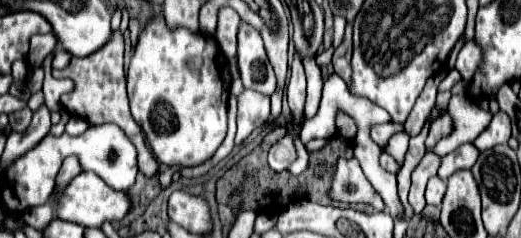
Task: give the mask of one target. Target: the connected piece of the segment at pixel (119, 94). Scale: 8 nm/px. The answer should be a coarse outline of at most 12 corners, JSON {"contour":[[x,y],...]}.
{"contour":[[119,31],[99,53],[53,69],[75,91],[69,113],[93,125],[123,127],[137,147],[139,171],[159,175],[159,161],[129,113]]}

